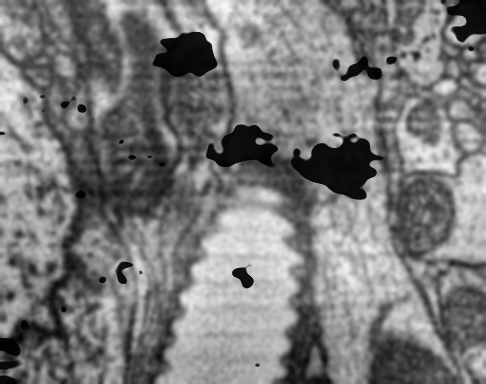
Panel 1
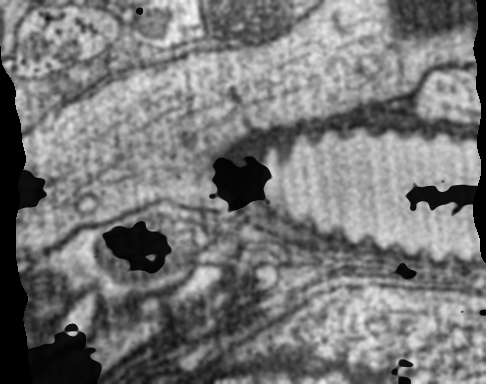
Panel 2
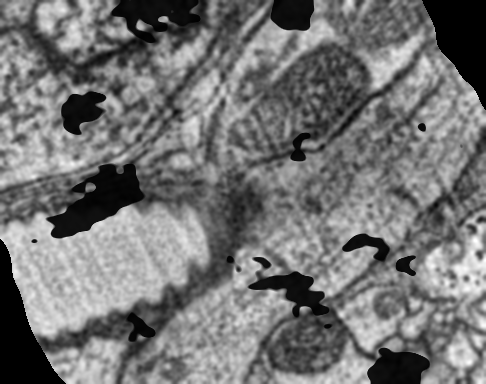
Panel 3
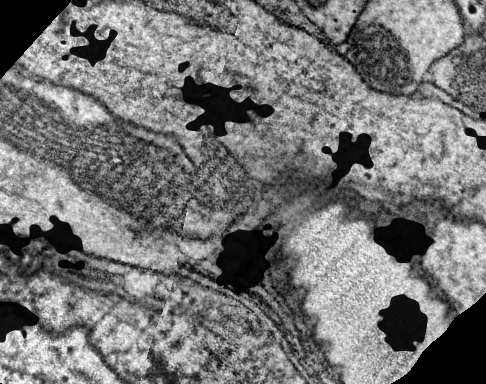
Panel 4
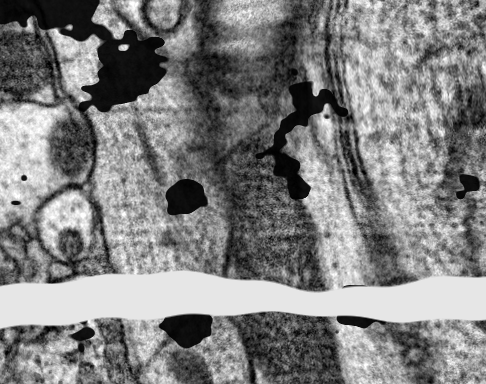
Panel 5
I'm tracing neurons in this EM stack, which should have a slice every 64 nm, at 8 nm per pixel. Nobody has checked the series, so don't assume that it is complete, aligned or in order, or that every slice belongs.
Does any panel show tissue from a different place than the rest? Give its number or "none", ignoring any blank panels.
none

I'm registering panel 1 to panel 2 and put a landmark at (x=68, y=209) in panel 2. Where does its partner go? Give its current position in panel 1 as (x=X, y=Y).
(x=245, y=16)

